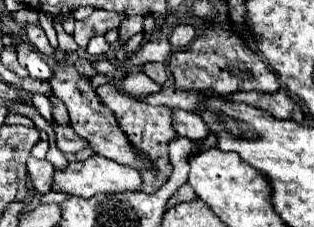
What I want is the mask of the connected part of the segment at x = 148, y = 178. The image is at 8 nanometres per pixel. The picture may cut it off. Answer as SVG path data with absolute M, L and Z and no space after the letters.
M102 84L102 86L96 88L96 92L98 92L100 100L118 116L118 124L120 124L120 128L124 130L124 134L128 136L128 140L132 142L132 146L134 146L138 152L146 154L146 156L158 166L156 172L142 172L144 186L140 188L142 192L148 192L148 194L156 192L156 190L166 182L166 178L168 178L170 172L172 172L172 166L170 166L170 162L168 162L168 148L166 148L166 144L168 144L172 138L176 138L176 132L174 132L174 128L172 128L170 110L168 110L166 106L150 106L150 104L146 104L142 98L136 98L136 96L130 96L130 94L122 92L122 90L116 88L114 84Z

